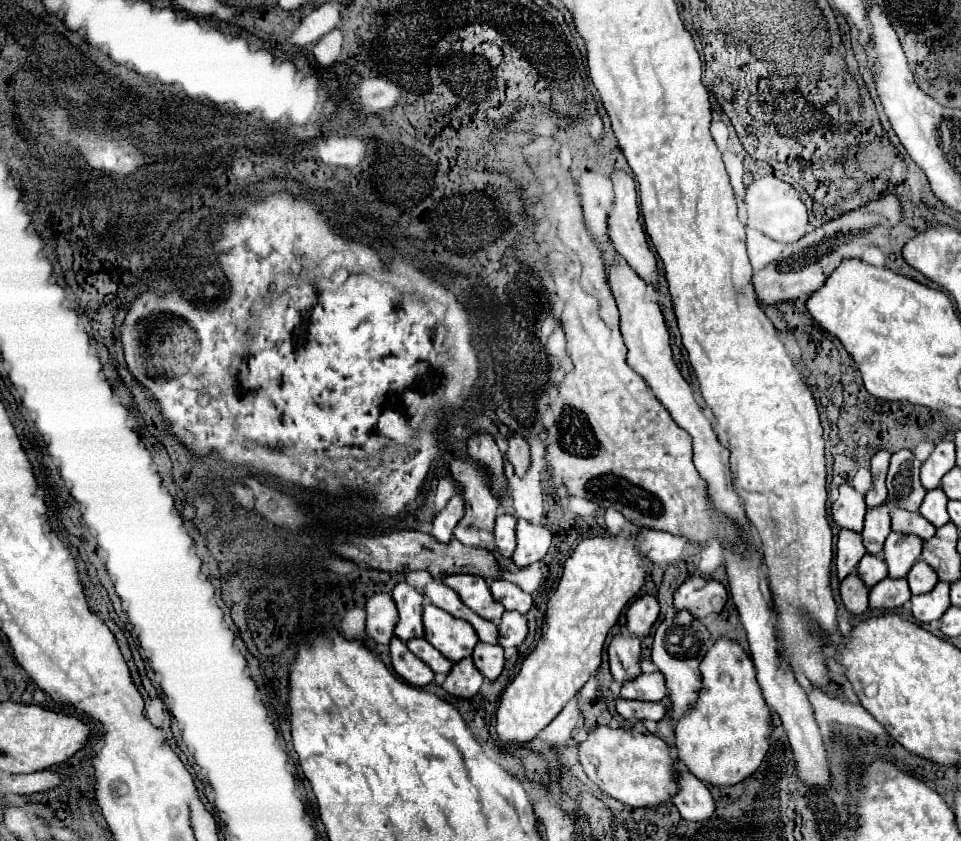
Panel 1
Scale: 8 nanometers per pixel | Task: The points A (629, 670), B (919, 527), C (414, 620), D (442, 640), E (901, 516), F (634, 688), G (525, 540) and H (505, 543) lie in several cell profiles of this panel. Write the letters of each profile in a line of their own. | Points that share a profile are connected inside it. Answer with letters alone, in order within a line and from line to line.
A
B E
C
D
F
G
H

